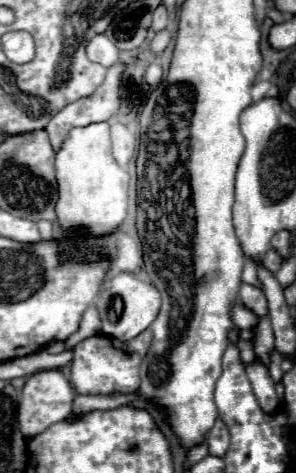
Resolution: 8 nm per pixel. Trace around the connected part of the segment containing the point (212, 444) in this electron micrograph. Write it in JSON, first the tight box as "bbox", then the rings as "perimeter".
{"bbox":[207,420,229,456],"perimeter":[[[221,420],[215,422],[211,432],[207,434],[207,448],[211,456],[223,456],[229,448],[229,430]]]}

